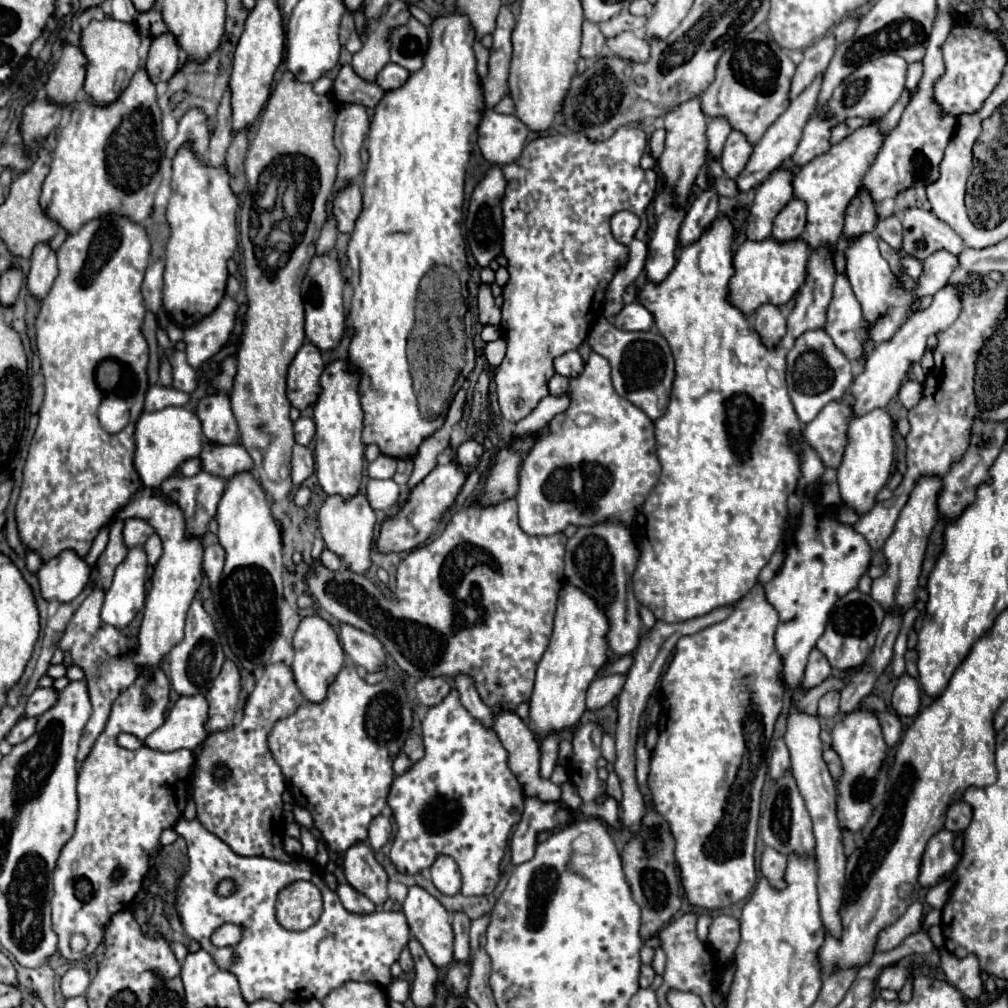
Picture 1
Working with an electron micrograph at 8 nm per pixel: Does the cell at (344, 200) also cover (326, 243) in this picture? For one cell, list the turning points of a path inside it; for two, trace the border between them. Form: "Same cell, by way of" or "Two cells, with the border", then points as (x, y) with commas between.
Two cells, with the border (331, 201), (331, 213), (333, 213), (333, 217), (335, 218), (335, 221), (337, 221), (337, 231), (339, 234)

